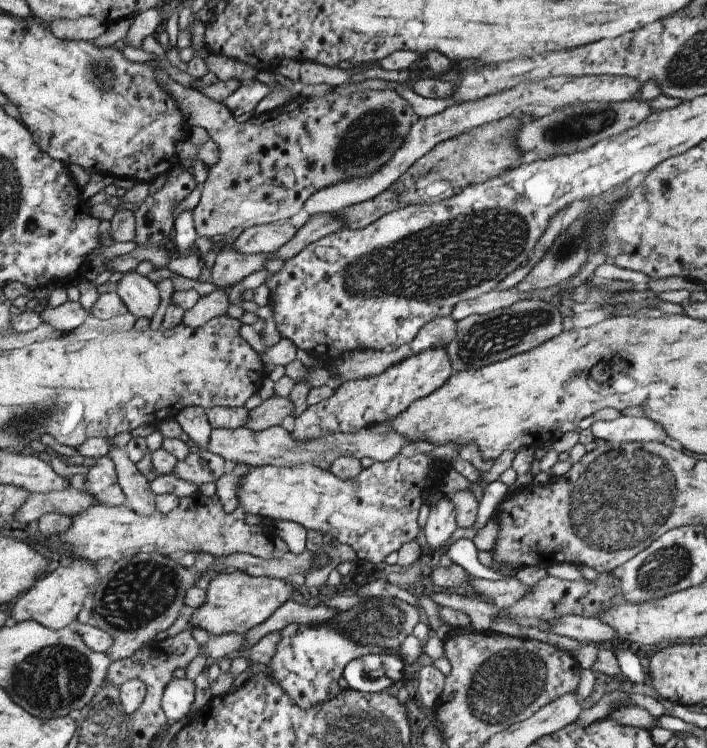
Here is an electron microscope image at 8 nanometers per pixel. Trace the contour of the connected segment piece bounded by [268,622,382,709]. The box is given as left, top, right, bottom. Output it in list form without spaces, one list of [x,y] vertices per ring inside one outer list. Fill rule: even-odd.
[[[330,622],[316,626],[290,624],[280,630],[282,638],[269,662],[271,672],[281,687],[303,709],[326,702],[340,694],[344,667],[351,661],[370,653],[380,653],[380,647],[352,642],[350,636],[338,631]]]

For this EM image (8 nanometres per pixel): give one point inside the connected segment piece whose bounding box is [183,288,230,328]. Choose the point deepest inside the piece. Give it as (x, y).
(210, 306)

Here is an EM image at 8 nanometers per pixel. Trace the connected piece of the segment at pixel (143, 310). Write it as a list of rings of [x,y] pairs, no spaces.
[[[137,271],[125,272],[114,290],[124,301],[126,308],[137,318],[152,318],[160,304],[160,293],[156,284]]]

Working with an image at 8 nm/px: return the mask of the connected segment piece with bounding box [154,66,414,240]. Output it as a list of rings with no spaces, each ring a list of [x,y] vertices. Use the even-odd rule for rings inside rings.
[[[164,66],[158,71],[156,68],[154,70],[158,84],[176,99],[188,128],[191,125],[204,127],[210,139],[219,148],[219,161],[208,168],[209,175],[203,186],[203,194],[200,202],[193,209],[197,236],[206,236],[210,240],[222,239],[230,231],[237,229],[244,230],[256,225],[267,225],[277,220],[292,218],[294,214],[300,212],[312,193],[337,182],[370,176],[371,172],[378,170],[392,159],[401,147],[414,114],[410,104],[395,91],[365,89],[346,96],[339,94],[330,94],[323,98],[298,96],[273,110],[255,114],[248,121],[240,124],[236,122],[225,102],[216,102],[203,95],[198,89],[187,88],[178,81],[172,80]],[[292,169],[294,186],[288,186],[284,182],[278,182],[282,186],[276,186],[276,172],[280,172],[282,178],[284,176],[282,170],[290,174]]]

